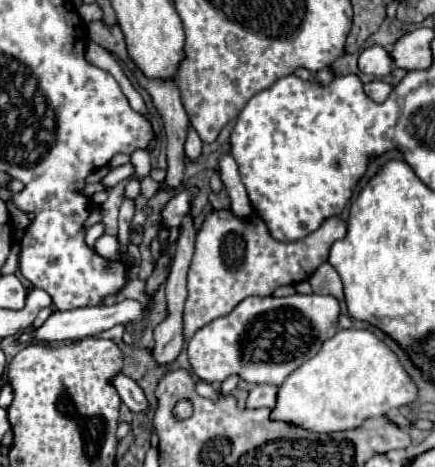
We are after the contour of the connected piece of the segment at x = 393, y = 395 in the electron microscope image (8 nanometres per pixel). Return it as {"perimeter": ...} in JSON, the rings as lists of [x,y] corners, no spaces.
{"perimeter":[[[338,330],[320,352],[298,366],[278,388],[270,420],[288,422],[308,432],[358,428],[364,420],[384,416],[416,398],[416,388],[390,348],[370,330]]]}

